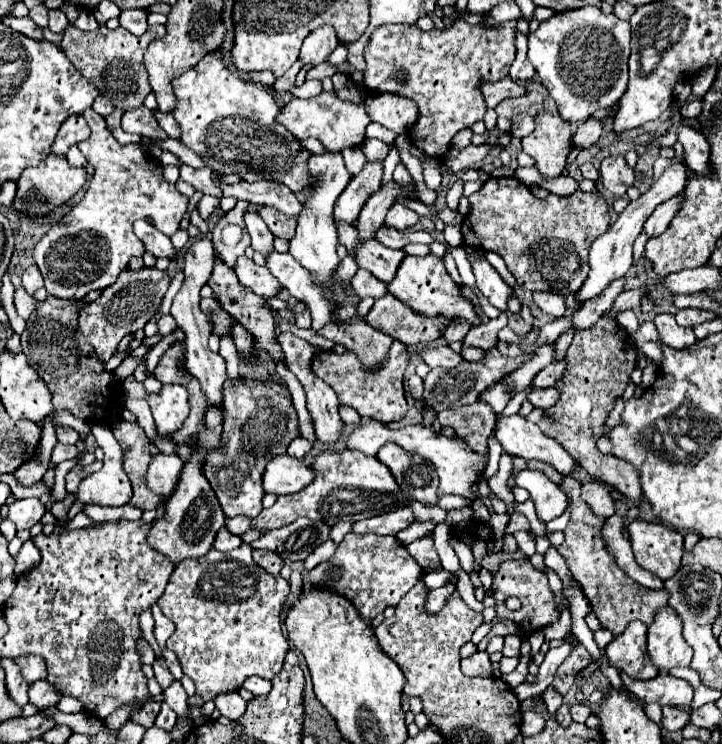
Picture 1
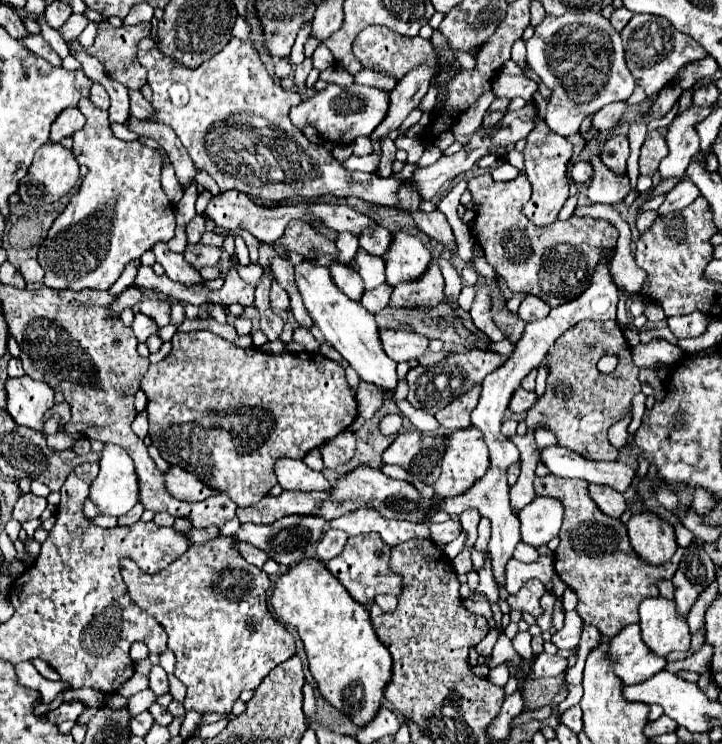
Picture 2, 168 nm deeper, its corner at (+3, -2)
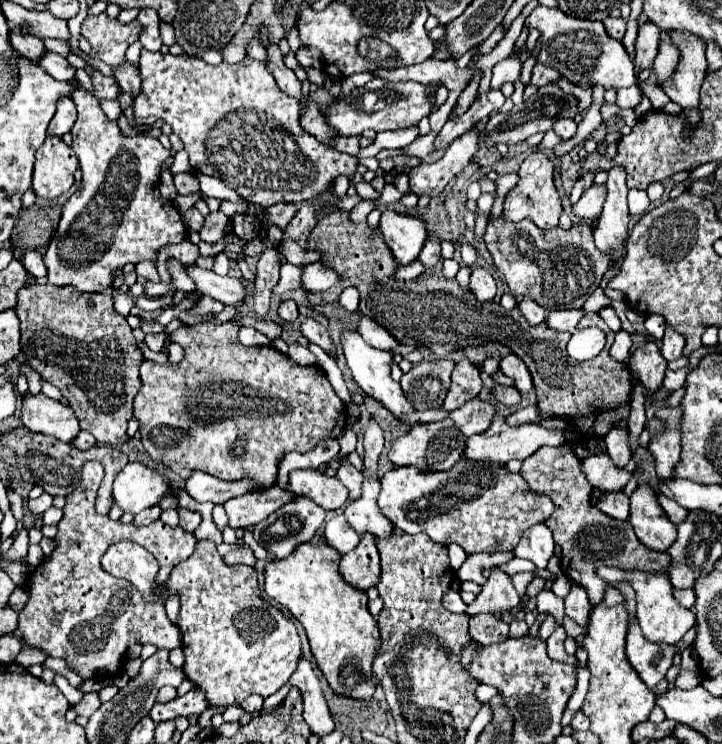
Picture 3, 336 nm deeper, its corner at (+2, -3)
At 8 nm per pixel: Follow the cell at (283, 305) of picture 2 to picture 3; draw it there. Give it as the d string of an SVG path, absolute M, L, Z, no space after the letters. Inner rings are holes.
M286 299L286 301L282 301L280 303L280 307L278 307L278 315L280 315L280 319L284 319L284 321L296 321L298 319L298 305L296 305L296 301L292 301L292 299Z

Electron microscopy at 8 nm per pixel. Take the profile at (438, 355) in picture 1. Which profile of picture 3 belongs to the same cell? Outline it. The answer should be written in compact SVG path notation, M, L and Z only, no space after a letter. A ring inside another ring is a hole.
M362 317L360 325L358 325L360 335L364 337L364 341L376 349L384 349L384 351L394 351L396 347L400 347L400 343L392 337L392 333L388 333L380 323L376 323L374 319Z

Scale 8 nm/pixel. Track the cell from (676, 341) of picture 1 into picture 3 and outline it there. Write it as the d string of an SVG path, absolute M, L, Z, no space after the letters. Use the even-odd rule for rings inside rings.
M648 341L646 345L638 347L630 355L628 367L642 381L644 389L654 391L654 389L658 389L662 385L662 379L664 379L664 373L668 369L668 363L666 363L666 359L660 353L658 343Z

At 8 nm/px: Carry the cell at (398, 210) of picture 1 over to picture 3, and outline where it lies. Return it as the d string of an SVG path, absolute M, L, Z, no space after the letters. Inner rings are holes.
M472 129L470 133L464 133L462 137L454 139L450 147L446 149L444 157L436 163L420 163L418 167L410 169L410 193L414 195L428 195L438 197L448 181L456 177L472 159L472 155L478 149L478 131Z

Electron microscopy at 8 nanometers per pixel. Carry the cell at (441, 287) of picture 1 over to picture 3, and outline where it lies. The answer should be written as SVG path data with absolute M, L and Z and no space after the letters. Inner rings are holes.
M384 211L380 217L380 231L384 235L384 243L394 255L394 261L404 267L418 259L424 241L428 237L424 229L424 221L418 217L398 215L394 211Z

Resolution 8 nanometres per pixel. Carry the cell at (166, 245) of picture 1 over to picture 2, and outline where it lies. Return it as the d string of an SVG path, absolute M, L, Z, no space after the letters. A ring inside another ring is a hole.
M157 242L153 246L153 252L157 256L157 262L165 268L165 274L173 280L173 282L181 282L185 286L193 286L193 284L203 284L205 280L201 278L199 270L195 270L195 266L191 266L183 254L175 254L167 248L165 242Z

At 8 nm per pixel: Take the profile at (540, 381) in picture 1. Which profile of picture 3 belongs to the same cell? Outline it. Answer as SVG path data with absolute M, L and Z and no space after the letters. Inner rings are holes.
M508 353L508 355L500 361L500 369L514 381L514 387L516 387L520 393L530 393L530 391L534 389L530 371L528 371L528 367L524 365L524 361L522 361L518 355Z

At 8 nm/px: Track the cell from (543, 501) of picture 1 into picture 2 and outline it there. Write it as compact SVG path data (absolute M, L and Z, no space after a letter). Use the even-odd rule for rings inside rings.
M537 496L529 506L519 512L521 542L539 548L559 534L563 506L557 498Z

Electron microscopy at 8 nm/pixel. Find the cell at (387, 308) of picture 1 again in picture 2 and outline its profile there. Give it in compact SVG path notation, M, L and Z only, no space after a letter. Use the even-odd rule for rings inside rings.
M431 258L431 266L427 268L427 274L423 274L419 282L403 282L395 286L389 304L391 308L413 310L417 306L429 308L437 304L441 298L443 298L443 276L435 258Z

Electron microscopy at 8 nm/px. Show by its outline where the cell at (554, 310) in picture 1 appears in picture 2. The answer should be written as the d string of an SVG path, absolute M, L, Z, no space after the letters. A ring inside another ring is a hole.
M525 296L519 310L517 310L517 314L525 322L535 322L535 320L545 318L549 314L549 310L551 308L545 302L541 302L537 296Z

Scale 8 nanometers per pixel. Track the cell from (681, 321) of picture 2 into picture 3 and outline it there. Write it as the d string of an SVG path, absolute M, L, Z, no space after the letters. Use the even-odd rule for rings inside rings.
M668 325L666 333L664 333L664 339L662 339L662 355L664 355L664 359L674 361L674 359L678 359L682 355L682 351L684 351L684 335Z

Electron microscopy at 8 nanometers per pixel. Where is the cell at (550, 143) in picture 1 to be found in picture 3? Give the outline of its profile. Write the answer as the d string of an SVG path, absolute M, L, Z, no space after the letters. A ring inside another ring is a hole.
M536 151L524 159L518 175L520 175L520 179L518 179L516 187L504 199L504 217L508 221L522 221L522 219L530 217L534 221L534 225L540 229L556 227L558 217L562 213L562 205L560 205L560 193L554 185L554 163L546 155Z

